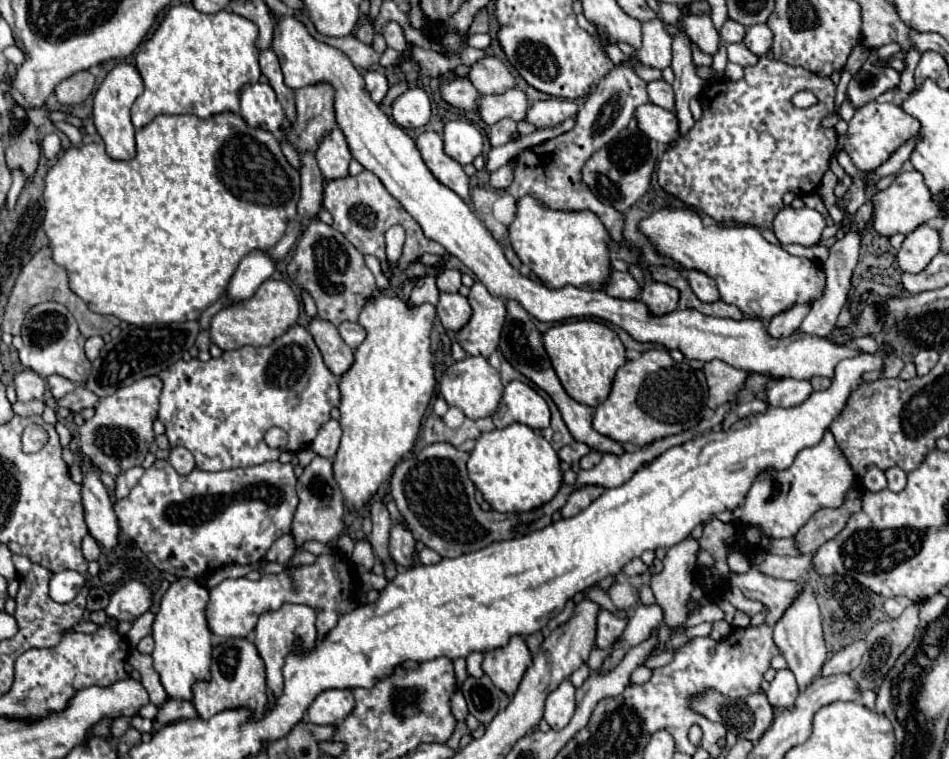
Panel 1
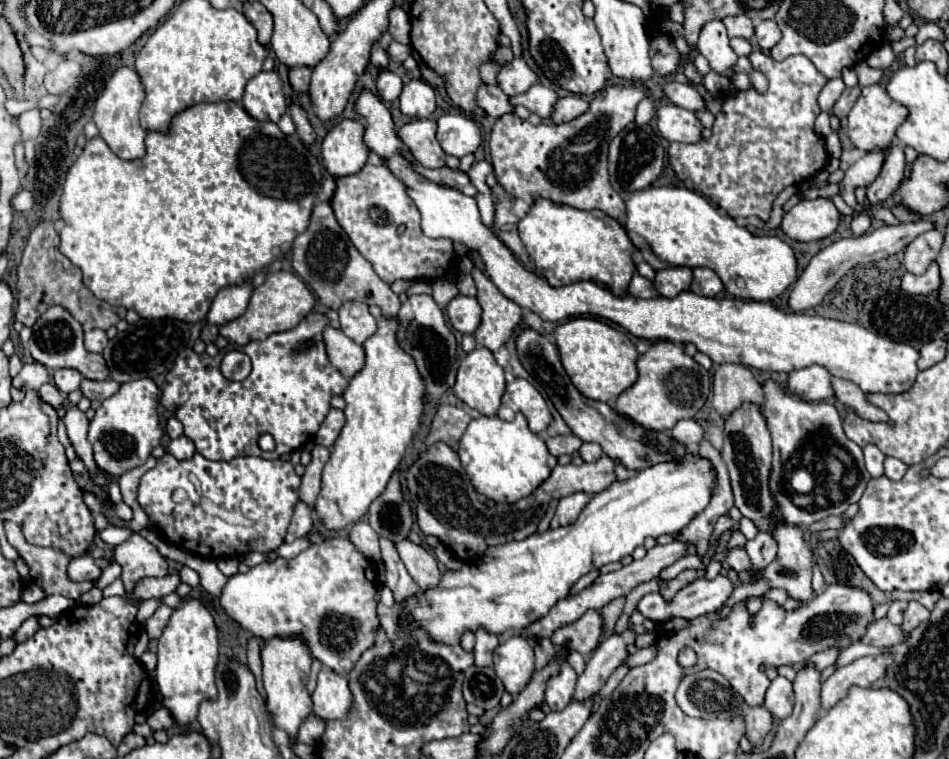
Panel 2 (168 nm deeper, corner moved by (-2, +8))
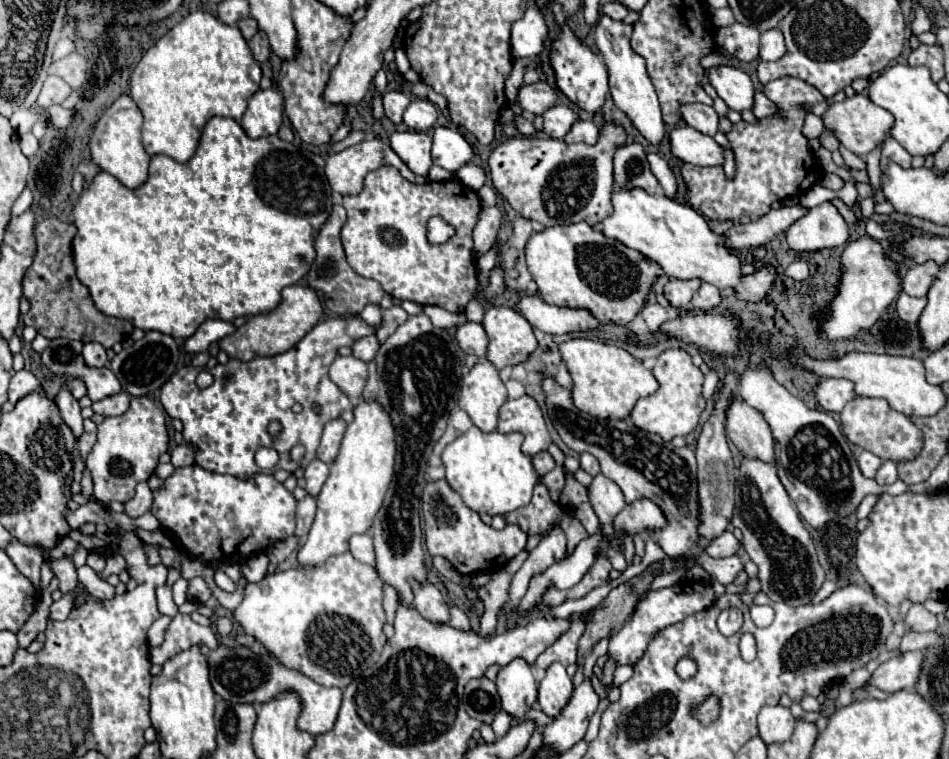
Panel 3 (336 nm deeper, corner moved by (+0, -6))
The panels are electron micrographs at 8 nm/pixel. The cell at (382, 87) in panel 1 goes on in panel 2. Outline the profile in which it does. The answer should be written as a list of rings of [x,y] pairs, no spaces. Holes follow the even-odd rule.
[[[382,70],[382,72],[378,74],[376,86],[378,86],[378,94],[380,94],[382,100],[394,102],[394,100],[398,100],[404,82],[402,82],[402,78],[400,78],[398,74],[394,74],[394,72],[390,72],[390,70]]]

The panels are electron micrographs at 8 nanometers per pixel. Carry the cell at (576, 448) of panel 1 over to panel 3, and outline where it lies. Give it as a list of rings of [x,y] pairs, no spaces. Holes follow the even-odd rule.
[[[538,452],[536,456],[532,456],[532,464],[534,464],[534,468],[536,468],[536,472],[538,472],[540,476],[548,474],[548,472],[554,470],[554,466],[556,466],[554,458],[550,456],[550,452]]]

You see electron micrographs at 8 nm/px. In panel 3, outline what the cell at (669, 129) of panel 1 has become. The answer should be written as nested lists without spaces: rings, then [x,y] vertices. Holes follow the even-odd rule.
[[[680,124],[670,132],[670,150],[682,162],[694,166],[716,166],[724,162],[722,148],[714,142],[714,138],[686,124]]]

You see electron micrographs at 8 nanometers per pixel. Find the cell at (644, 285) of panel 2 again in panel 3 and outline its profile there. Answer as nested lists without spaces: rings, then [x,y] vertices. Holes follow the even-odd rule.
[[[644,302],[640,314],[642,314],[642,318],[646,320],[648,328],[650,328],[652,332],[656,332],[662,322],[676,318],[676,316],[678,316],[678,310],[672,308],[672,306],[660,306],[658,302]]]

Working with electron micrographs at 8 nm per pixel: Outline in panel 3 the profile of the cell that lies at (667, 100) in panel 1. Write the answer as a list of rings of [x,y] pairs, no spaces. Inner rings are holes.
[[[682,104],[680,106],[680,116],[688,126],[700,130],[702,134],[714,136],[716,130],[718,130],[718,114],[714,112],[712,106],[706,106],[706,104]]]

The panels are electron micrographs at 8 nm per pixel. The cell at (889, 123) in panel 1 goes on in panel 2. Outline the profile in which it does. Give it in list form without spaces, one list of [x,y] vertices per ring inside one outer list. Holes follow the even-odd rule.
[[[872,84],[862,88],[856,104],[852,106],[850,114],[848,114],[848,138],[852,140],[852,144],[864,152],[870,152],[872,148],[888,148],[896,136],[896,128],[906,120],[908,110],[894,102],[882,84]]]

